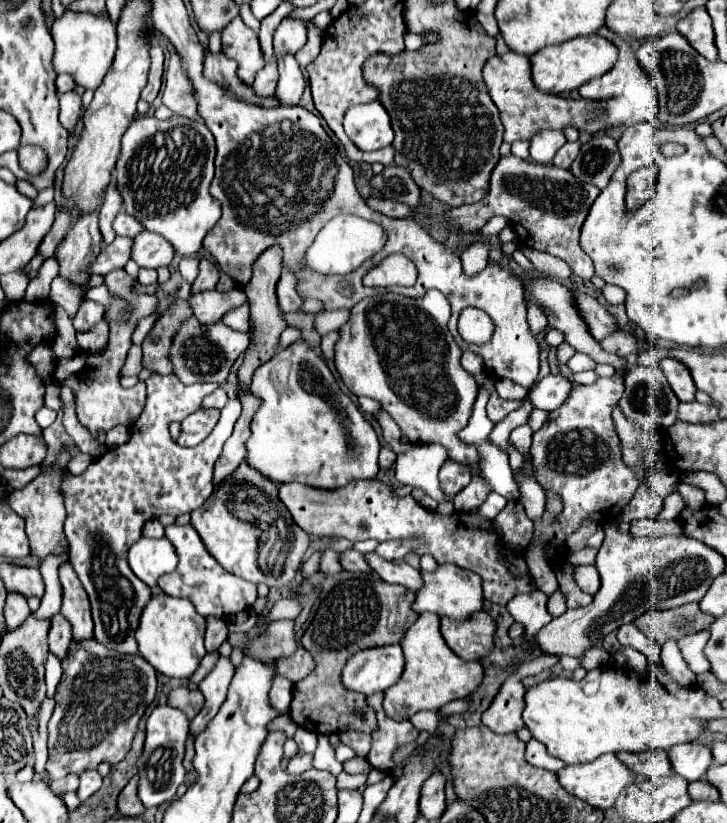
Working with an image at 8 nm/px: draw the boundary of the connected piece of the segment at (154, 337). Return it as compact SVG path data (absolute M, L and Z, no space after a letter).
M175 299L155 321L153 329L147 333L141 349L143 349L143 367L153 373L171 373L171 363L167 359L169 345L173 339L175 329L183 319L191 315L189 305L183 299Z

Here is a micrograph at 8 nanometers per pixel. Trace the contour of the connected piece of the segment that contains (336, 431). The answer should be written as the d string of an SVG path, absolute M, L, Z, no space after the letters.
M293 343L263 363L253 375L251 391L263 399L247 441L251 467L277 483L299 481L323 489L377 475L381 445L375 429L339 389L327 363L309 345Z

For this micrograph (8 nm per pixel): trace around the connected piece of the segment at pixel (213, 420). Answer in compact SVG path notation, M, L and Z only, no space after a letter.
M199 409L181 421L181 435L177 443L181 447L199 445L217 425L217 409Z

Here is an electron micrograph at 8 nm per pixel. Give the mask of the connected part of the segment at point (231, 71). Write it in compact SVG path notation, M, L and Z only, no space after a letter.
M209 51L209 55L205 57L205 71L203 73L205 73L207 79L227 87L229 91L233 91L237 97L241 97L245 101L251 101L251 103L257 103L257 105L267 105L267 107L277 105L275 97L267 97L267 99L257 97L251 87L243 85L235 75L235 61L227 59L223 53L211 53Z

